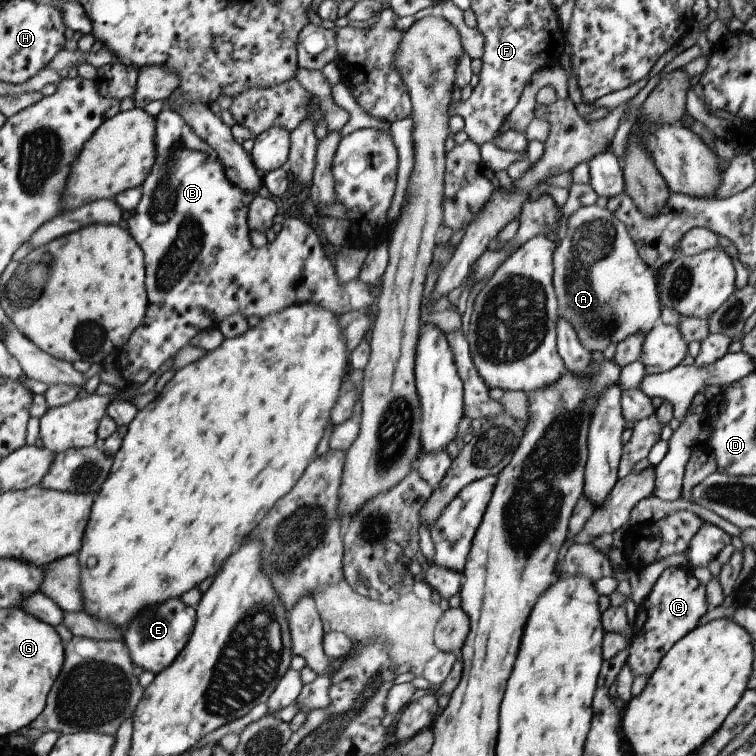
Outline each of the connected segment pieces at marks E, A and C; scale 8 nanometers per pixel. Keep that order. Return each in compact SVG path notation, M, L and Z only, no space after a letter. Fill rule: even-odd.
M173 598L163 604L155 604L149 608L139 608L135 616L129 620L122 632L123 644L129 652L129 660L143 671L149 671L154 676L173 663L179 652L185 647L187 638L191 635L195 621L195 608L187 606Z
M596 205L579 208L566 222L565 238L557 242L552 255L552 288L557 302L557 318L571 324L577 340L590 354L601 354L609 344L617 345L633 334L643 334L645 338L660 320L662 306L655 272L639 258L625 226L611 212Z
M685 567L665 568L651 588L651 591L637 597L637 610L631 625L631 637L627 648L626 664L631 676L649 678L657 668L659 660L677 640L680 640L698 626L699 619L707 610L706 586L698 582Z

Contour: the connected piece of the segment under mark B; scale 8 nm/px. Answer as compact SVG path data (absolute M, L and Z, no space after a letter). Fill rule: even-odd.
M163 108L154 118L155 162L139 186L141 197L127 219L127 231L143 256L147 296L144 321L116 354L117 372L127 385L143 384L196 334L217 328L221 320L231 314L239 314L244 319L249 316L261 319L271 312L303 302L327 308L339 316L351 310L374 307L379 286L369 286L358 277L338 284L335 268L326 258L317 234L299 218L289 219L273 242L259 249L253 248L245 222L248 206L255 194L242 190L225 177L215 152L191 132L175 112Z

